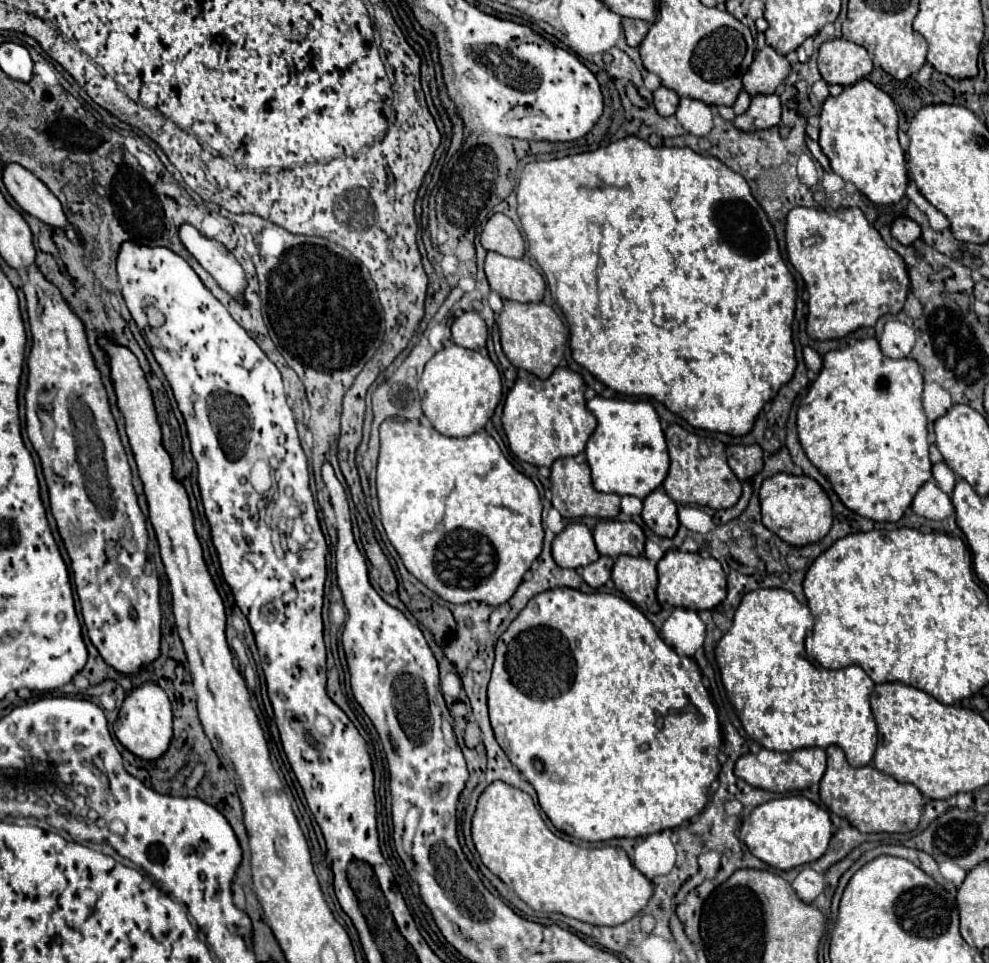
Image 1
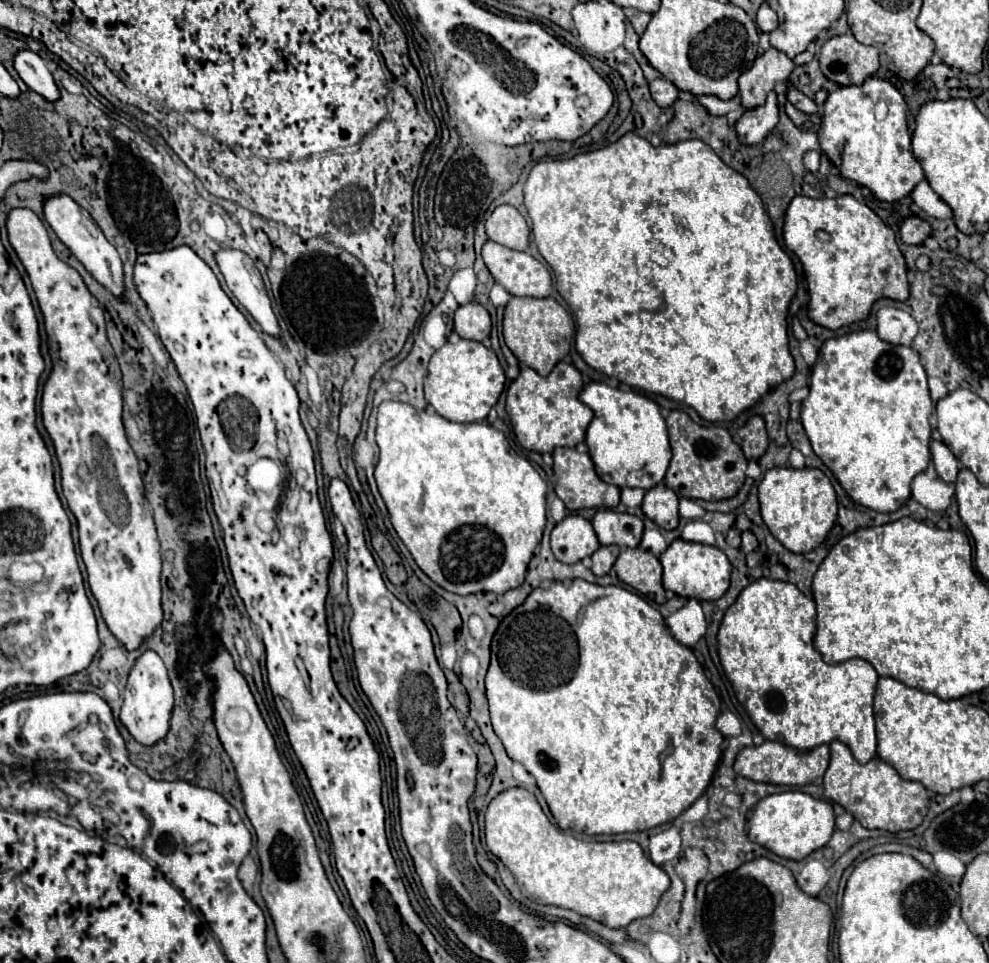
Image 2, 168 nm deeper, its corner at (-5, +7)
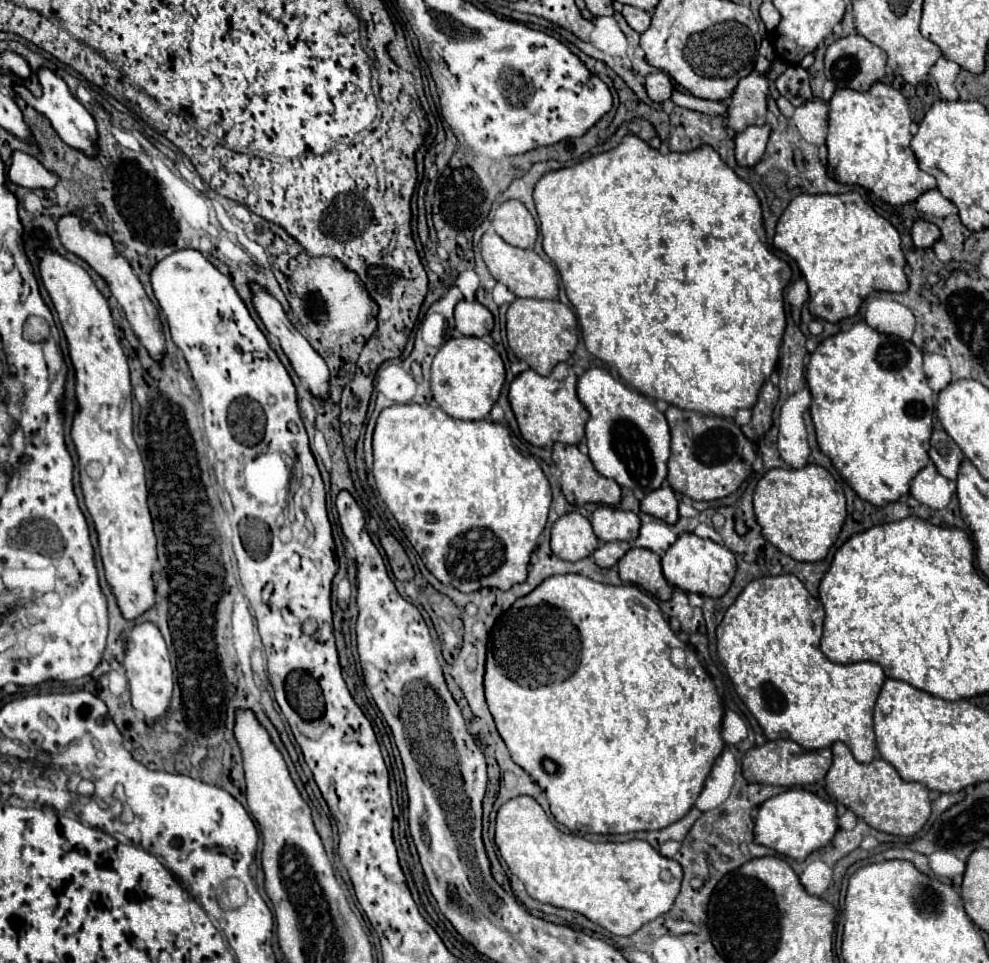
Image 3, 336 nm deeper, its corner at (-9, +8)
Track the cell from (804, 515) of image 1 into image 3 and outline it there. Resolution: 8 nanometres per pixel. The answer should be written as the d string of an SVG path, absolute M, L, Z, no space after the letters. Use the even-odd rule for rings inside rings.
M806 465L802 469L770 469L758 481L754 491L754 511L756 519L762 525L764 537L772 541L782 553L788 553L796 561L822 561L828 555L828 549L836 541L842 523L846 519L846 499L842 487L836 483L830 471L820 465Z

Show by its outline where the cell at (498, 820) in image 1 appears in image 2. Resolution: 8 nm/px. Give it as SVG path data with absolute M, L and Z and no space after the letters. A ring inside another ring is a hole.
M510 788L500 792L486 810L486 844L504 866L514 874L520 892L536 904L552 904L588 916L608 928L626 928L630 922L650 916L660 896L670 888L668 874L656 866L644 850L631 840L599 842L575 838L572 831L561 830L542 812L536 796L524 788Z

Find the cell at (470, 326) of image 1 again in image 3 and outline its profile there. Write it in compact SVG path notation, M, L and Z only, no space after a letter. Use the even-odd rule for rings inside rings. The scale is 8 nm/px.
M460 301L454 309L454 317L456 317L456 329L462 335L484 337L494 327L492 313L478 301Z

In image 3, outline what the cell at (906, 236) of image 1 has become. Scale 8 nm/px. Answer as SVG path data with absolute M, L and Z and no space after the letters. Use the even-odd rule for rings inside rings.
M918 219L912 227L912 241L916 247L920 249L928 249L932 247L936 241L940 239L940 229L930 223L930 221L924 221L924 219Z

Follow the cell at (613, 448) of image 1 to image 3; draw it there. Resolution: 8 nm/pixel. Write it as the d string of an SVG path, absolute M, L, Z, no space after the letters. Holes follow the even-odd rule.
M588 369L578 379L578 399L590 411L586 423L588 455L596 471L614 479L620 487L640 489L650 493L666 479L666 463L670 457L670 429L664 413L656 405L616 381L606 369Z

